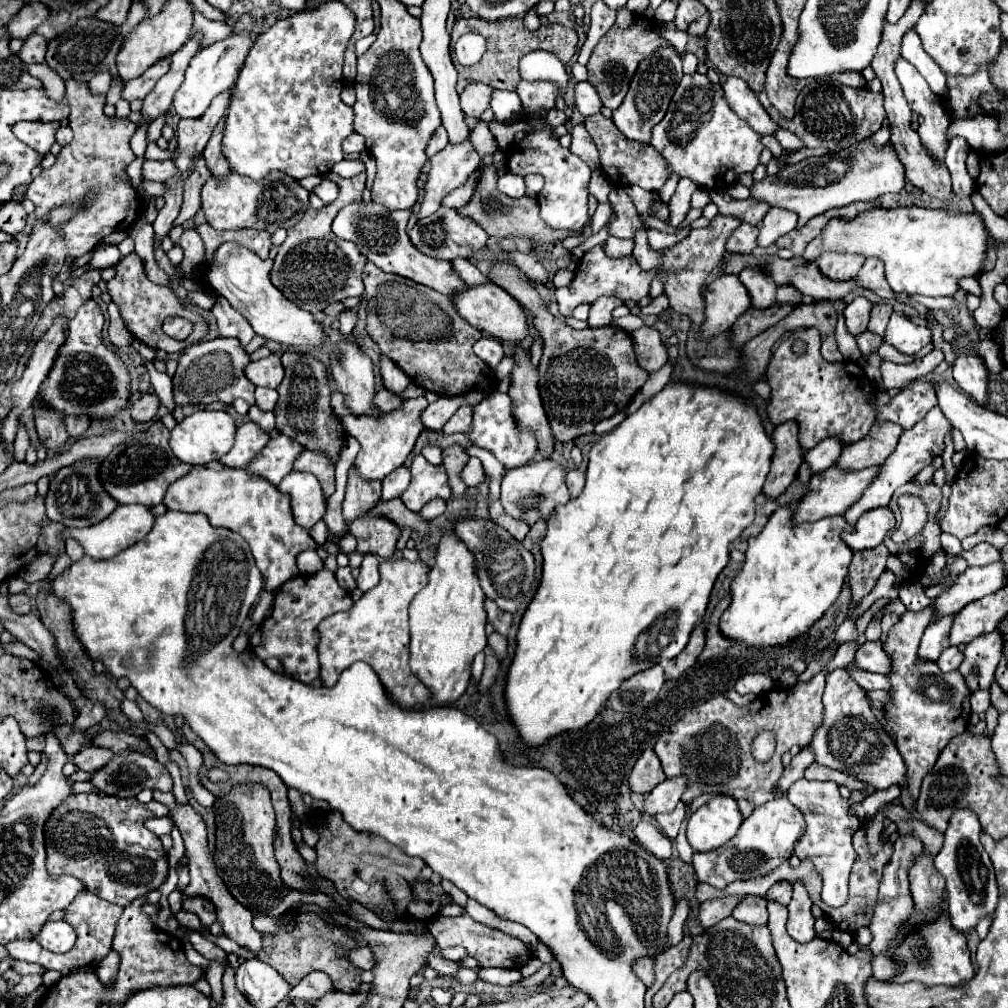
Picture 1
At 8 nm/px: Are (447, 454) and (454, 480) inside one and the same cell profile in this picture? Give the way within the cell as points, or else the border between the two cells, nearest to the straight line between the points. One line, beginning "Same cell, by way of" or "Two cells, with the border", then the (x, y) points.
Same cell, by way of (452, 464)

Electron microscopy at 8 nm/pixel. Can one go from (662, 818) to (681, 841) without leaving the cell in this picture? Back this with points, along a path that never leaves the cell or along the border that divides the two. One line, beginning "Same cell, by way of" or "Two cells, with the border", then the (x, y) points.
Two cells, with the border (674, 841), (678, 836), (681, 824), (683, 823), (683, 820), (685, 819), (685, 816), (687, 814)

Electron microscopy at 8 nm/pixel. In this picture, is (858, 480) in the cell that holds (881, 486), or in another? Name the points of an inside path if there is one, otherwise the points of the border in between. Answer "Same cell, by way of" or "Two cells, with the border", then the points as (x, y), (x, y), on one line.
Two cells, with the border (843, 515), (851, 504), (858, 501), (859, 496), (862, 496), (866, 487), (870, 485), (871, 480), (874, 480), (875, 476), (878, 475), (879, 466)

